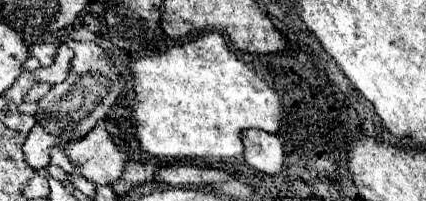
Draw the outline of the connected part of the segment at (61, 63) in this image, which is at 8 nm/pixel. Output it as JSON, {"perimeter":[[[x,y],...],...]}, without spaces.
{"perimeter":[[[61,43],[59,49],[57,49],[57,55],[55,55],[53,65],[39,67],[39,69],[33,71],[35,83],[55,85],[55,83],[63,81],[67,77],[67,71],[69,71],[69,61],[71,61],[71,49],[65,43]]]}

